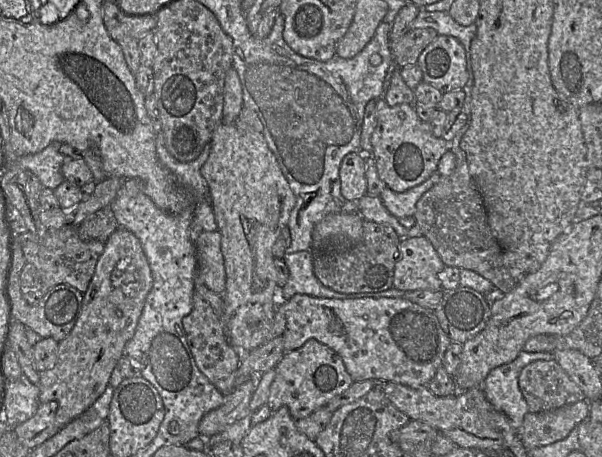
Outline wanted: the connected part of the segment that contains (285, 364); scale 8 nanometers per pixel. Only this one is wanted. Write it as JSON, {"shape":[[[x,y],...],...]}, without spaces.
{"shape":[[[314,338],[307,340],[298,349],[285,352],[274,370],[275,377],[270,385],[266,404],[272,412],[282,406],[287,407],[294,420],[304,418],[316,409],[326,406],[332,398],[345,391],[353,383],[353,379],[347,372],[342,358],[332,348]]]}

